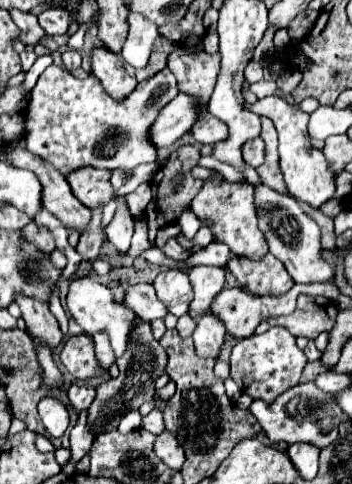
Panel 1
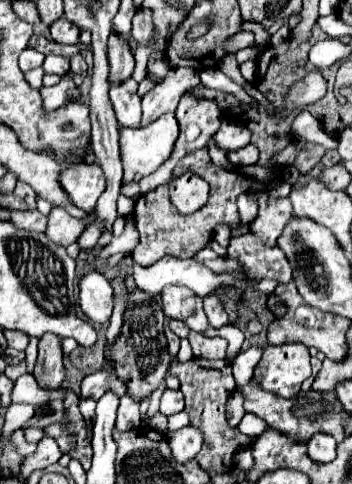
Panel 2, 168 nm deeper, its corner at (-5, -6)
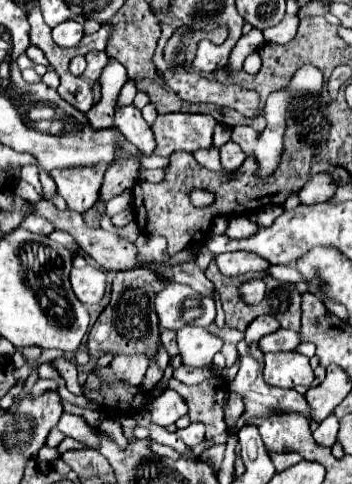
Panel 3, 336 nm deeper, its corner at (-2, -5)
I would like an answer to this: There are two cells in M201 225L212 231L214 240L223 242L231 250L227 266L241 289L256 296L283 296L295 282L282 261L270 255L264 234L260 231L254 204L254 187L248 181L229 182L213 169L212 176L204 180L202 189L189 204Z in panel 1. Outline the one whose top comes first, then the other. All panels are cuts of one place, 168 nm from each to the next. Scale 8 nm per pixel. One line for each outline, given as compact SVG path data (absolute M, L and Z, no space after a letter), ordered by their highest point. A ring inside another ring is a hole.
M213 169L212 176L204 180L202 189L190 202L189 212L195 214L201 225L210 228L214 240L227 244L231 253L254 261L269 253L268 244L256 218L254 187L248 181L229 182Z
M231 253L227 266L241 289L256 296L283 296L295 284L282 261L270 253L258 261Z

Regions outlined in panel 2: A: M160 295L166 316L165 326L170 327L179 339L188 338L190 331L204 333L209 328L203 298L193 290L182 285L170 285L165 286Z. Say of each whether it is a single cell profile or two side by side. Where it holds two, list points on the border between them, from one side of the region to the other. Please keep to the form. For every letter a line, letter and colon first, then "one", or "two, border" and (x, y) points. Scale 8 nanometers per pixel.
A: two, border (166, 317), (181, 320), (190, 330)

